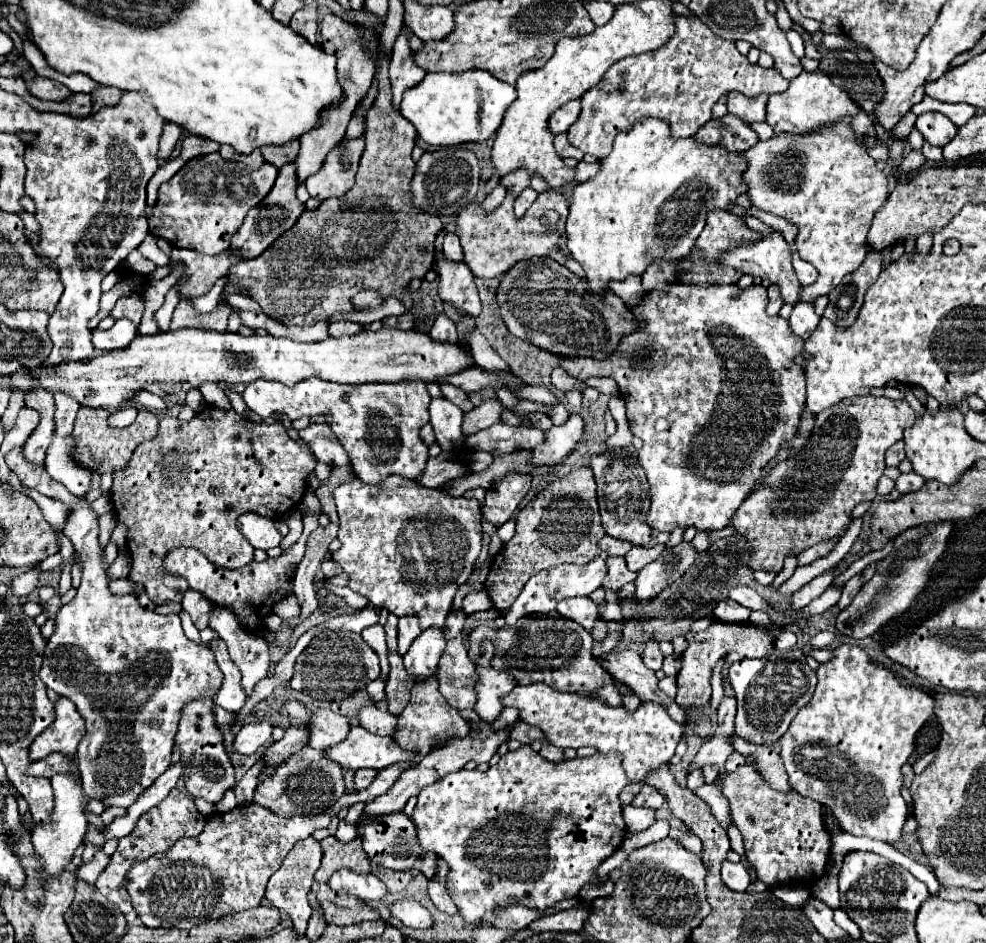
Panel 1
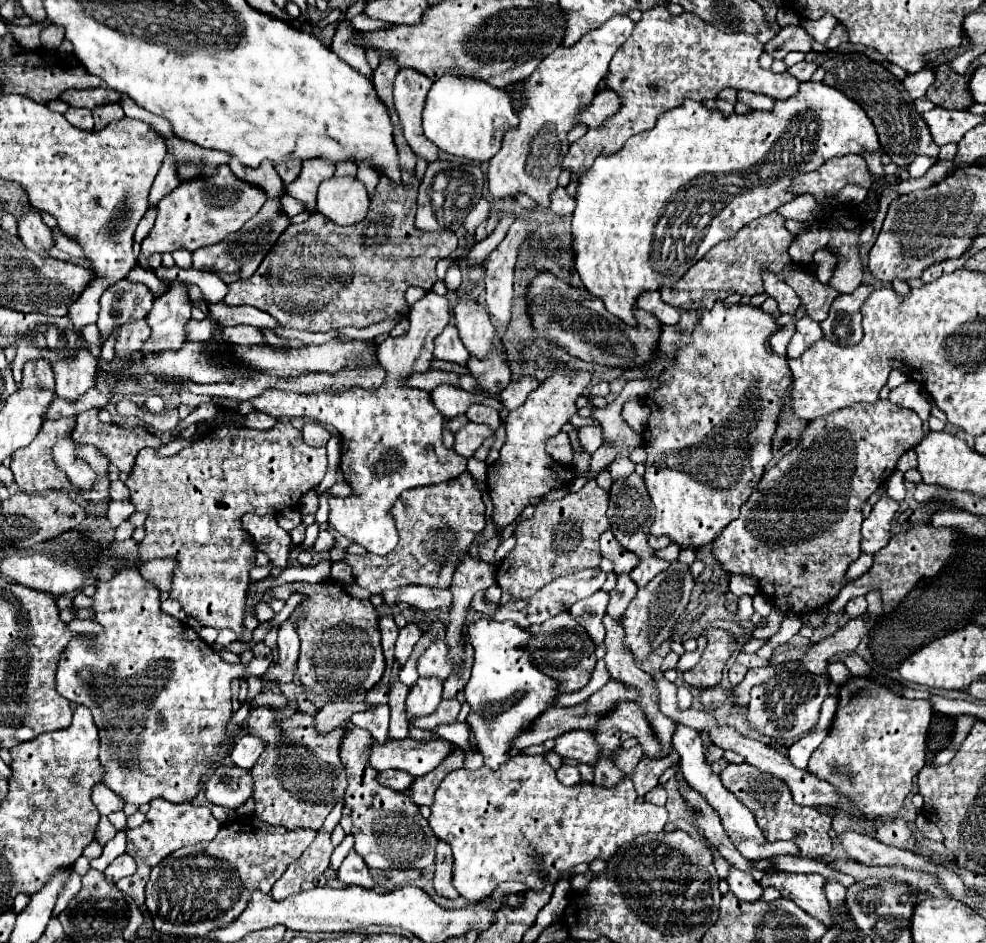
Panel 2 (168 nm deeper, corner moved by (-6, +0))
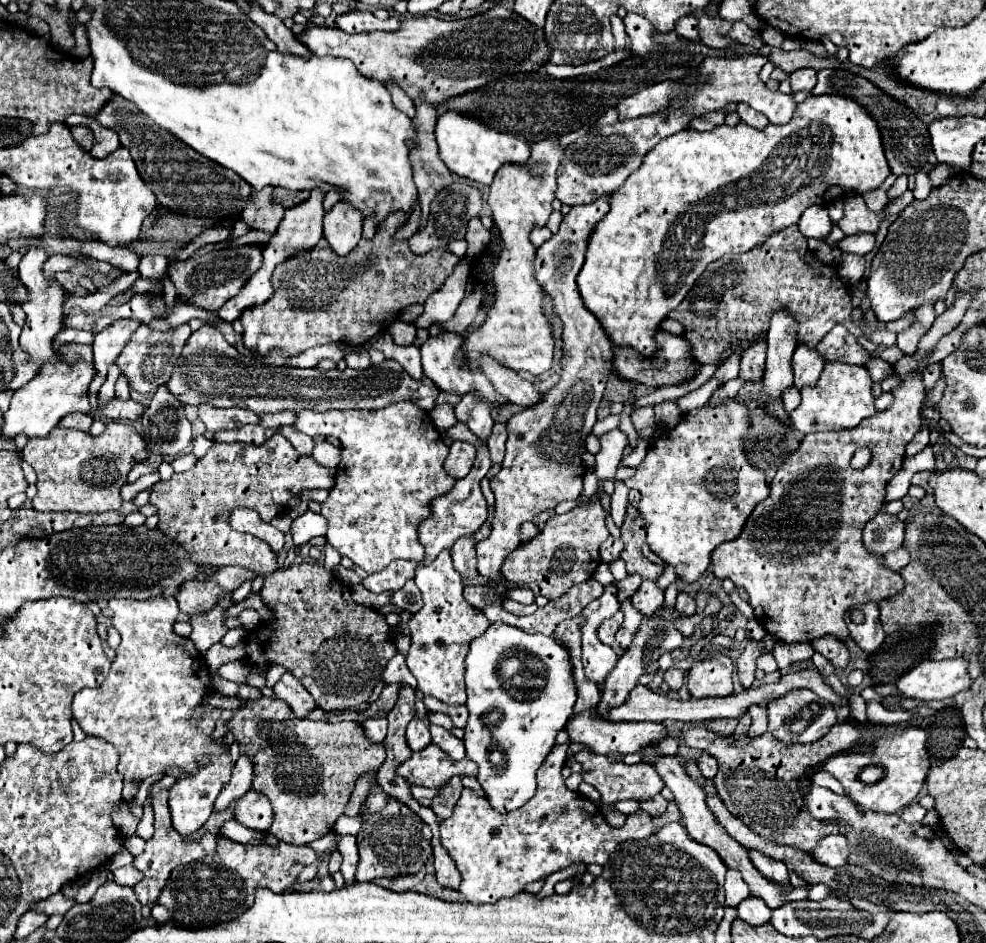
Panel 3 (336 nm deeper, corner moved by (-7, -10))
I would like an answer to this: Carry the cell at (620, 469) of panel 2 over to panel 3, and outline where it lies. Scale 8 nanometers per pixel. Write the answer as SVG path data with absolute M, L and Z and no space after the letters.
M615 481L615 491L611 495L611 515L613 515L613 521L617 527L621 527L623 523L623 517L625 517L625 509L627 509L627 485L623 481Z

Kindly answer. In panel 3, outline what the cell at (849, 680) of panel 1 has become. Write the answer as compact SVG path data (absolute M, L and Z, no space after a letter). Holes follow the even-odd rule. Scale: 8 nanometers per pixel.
M903 727L897 733L887 733L879 739L873 741L871 749L867 753L837 753L833 757L829 757L823 765L821 771L833 775L845 789L845 795L871 811L877 813L897 813L901 809L905 809L907 805L911 805L911 801L917 797L917 793L921 791L921 785L925 781L927 771L929 771L929 753L927 749L927 733L923 727ZM867 765L879 765L885 771L885 777L873 785L867 785L859 779L859 773L867 767Z

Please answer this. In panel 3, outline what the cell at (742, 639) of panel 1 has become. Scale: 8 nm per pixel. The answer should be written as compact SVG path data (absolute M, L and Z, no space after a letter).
M715 655L693 663L687 675L687 689L691 697L723 697L733 693L733 661L727 655Z

